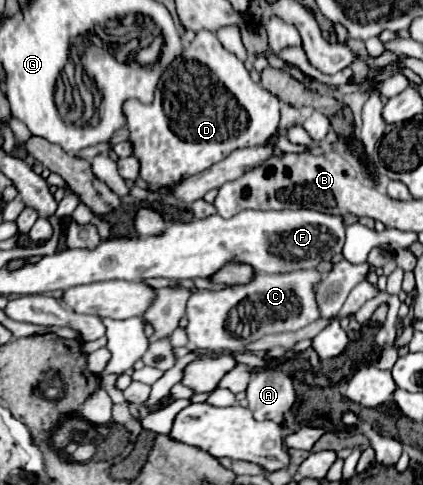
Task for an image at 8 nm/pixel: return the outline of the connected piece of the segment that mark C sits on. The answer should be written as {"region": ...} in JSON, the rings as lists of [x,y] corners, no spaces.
{"region":[[[316,268],[286,274],[252,274],[248,284],[232,284],[222,290],[196,290],[186,304],[188,338],[196,348],[238,350],[266,334],[292,332],[320,318],[316,284],[322,274]]]}

